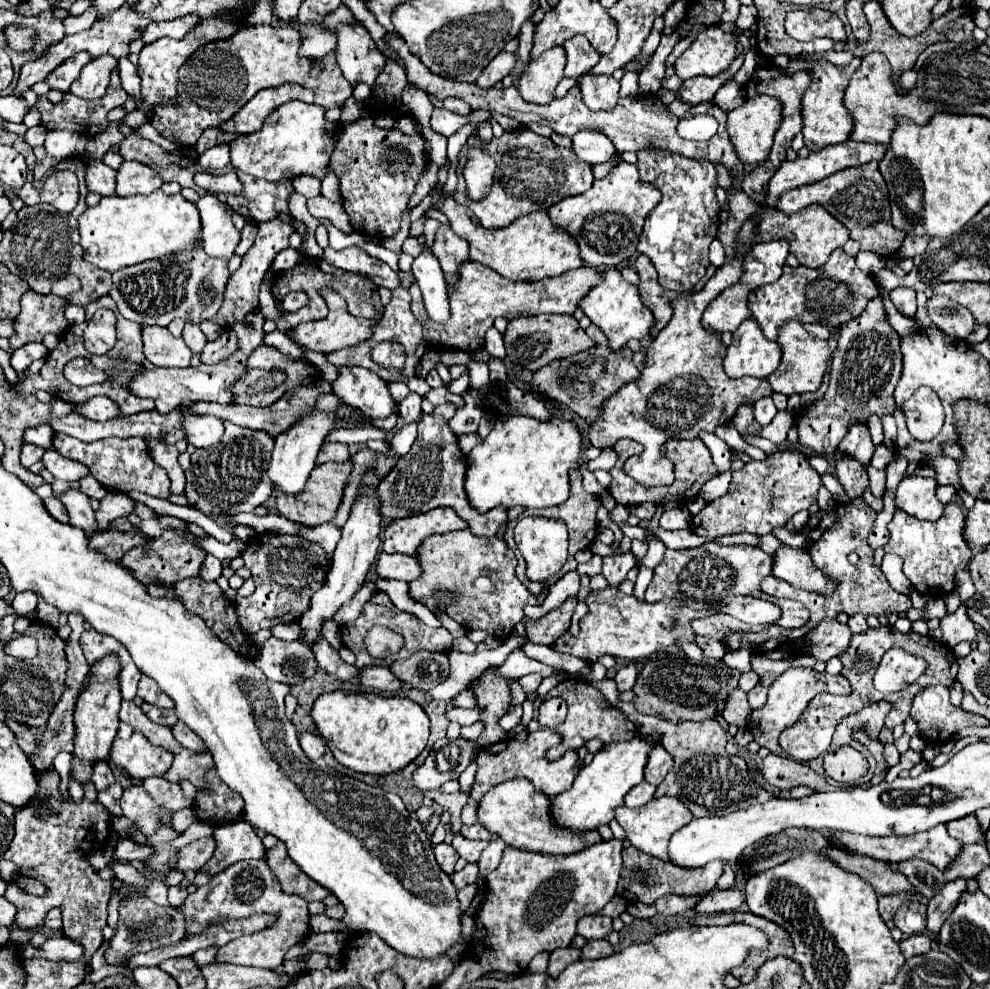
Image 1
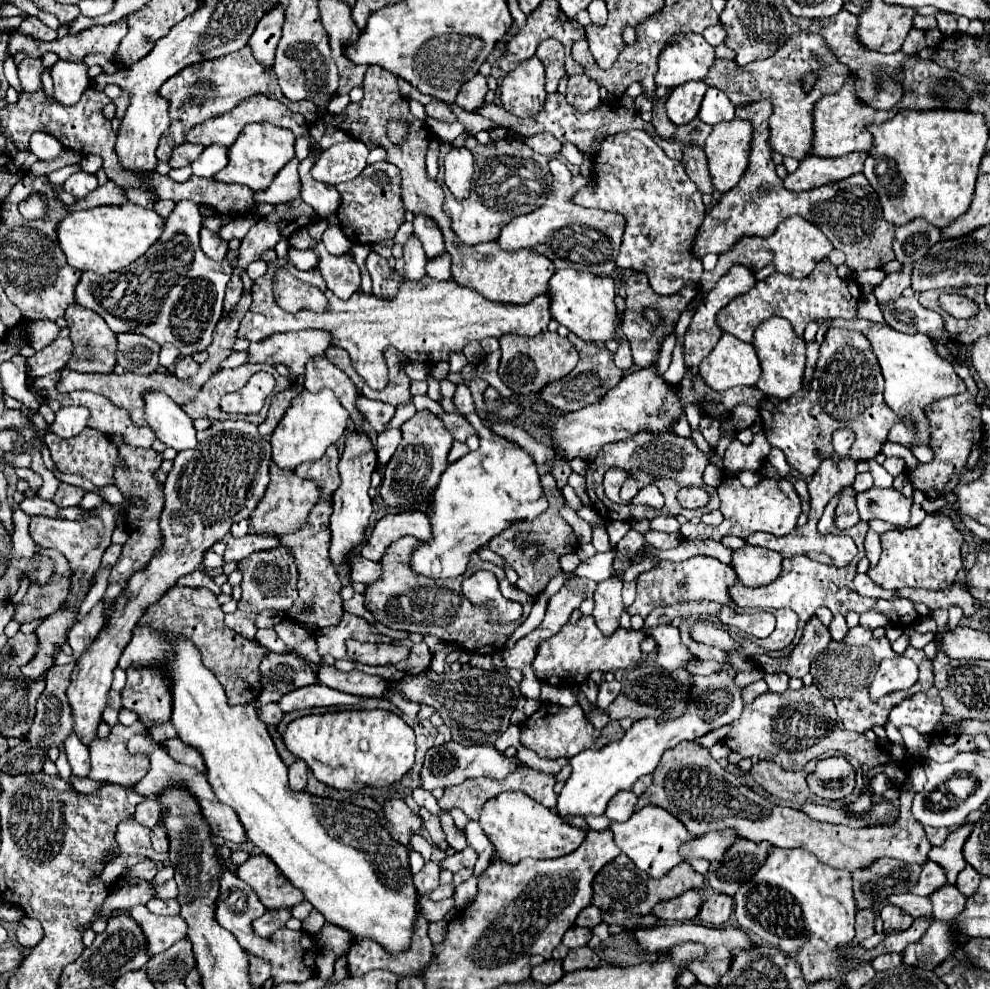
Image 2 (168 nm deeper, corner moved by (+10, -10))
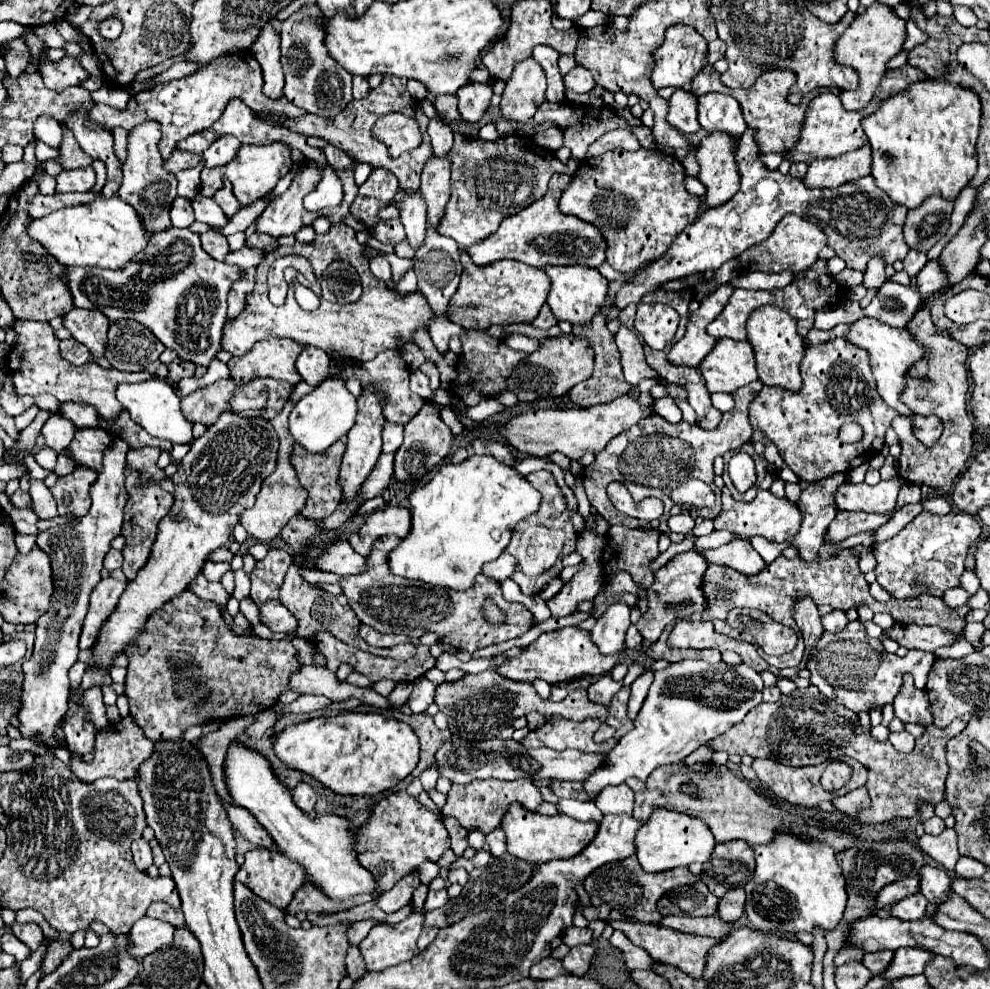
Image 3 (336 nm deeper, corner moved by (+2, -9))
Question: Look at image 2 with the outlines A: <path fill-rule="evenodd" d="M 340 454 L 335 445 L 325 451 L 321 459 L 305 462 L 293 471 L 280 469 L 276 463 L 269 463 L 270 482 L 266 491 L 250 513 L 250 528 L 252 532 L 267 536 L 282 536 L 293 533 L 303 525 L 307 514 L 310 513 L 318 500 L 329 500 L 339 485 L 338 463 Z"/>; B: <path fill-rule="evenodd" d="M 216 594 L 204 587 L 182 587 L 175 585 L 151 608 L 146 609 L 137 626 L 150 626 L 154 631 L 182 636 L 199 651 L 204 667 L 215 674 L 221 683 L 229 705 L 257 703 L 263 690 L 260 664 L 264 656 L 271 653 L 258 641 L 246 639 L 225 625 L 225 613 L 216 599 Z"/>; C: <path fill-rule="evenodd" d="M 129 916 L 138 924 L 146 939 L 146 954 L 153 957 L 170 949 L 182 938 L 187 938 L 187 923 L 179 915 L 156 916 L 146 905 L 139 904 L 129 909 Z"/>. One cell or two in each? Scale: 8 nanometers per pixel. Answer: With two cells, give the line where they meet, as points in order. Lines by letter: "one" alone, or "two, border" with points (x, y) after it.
A: two, border (293, 472), (302, 478), (311, 480), (316, 485), (319, 499)
B: one
C: one

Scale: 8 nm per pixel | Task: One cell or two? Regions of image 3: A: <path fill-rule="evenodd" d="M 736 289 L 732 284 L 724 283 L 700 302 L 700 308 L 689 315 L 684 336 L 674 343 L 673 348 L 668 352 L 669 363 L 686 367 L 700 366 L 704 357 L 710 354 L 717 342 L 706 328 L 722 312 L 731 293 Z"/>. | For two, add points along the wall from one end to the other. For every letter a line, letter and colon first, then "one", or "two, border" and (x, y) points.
A: one

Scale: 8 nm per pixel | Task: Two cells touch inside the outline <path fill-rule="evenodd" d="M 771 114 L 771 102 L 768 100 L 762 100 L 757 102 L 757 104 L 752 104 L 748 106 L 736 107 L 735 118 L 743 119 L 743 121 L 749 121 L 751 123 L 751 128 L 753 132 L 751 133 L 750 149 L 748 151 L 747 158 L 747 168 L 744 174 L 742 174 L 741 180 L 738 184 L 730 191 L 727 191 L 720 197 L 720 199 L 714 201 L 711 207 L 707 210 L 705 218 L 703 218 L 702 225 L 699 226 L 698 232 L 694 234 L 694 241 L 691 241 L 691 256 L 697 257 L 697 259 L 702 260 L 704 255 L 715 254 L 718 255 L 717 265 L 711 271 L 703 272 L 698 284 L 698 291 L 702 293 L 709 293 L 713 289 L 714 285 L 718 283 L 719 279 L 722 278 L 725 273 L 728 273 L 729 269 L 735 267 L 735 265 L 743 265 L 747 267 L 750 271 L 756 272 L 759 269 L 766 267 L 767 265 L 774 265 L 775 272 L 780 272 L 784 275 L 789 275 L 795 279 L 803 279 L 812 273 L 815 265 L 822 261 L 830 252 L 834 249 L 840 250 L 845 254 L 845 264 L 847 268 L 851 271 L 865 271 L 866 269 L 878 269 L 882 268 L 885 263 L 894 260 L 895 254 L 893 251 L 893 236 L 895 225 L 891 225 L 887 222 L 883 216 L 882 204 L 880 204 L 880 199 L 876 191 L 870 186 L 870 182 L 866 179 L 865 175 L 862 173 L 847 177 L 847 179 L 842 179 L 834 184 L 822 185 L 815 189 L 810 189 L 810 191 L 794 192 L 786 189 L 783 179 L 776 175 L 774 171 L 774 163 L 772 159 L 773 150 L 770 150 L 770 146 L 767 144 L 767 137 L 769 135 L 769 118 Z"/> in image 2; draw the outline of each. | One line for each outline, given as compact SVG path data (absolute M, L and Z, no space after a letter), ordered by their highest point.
M768 100L736 107L735 118L749 121L753 128L747 168L738 184L707 210L702 225L694 234L694 241L691 241L691 256L702 260L709 253L721 255L728 252L744 237L770 237L786 217L798 215L818 227L834 249L845 254L845 264L851 271L882 268L885 263L894 260L895 225L885 220L878 194L864 174L859 173L810 191L786 189L783 179L774 171L773 150L767 144L770 114L771 102Z
M789 215L778 225L776 231L770 237L744 237L737 241L728 252L718 255L717 265L711 271L703 272L698 284L698 291L709 293L729 269L735 265L743 265L750 271L756 272L767 265L774 265L775 272L789 275L795 279L803 279L812 273L815 265L822 261L834 246L826 238L826 235L815 225L810 224L803 217Z

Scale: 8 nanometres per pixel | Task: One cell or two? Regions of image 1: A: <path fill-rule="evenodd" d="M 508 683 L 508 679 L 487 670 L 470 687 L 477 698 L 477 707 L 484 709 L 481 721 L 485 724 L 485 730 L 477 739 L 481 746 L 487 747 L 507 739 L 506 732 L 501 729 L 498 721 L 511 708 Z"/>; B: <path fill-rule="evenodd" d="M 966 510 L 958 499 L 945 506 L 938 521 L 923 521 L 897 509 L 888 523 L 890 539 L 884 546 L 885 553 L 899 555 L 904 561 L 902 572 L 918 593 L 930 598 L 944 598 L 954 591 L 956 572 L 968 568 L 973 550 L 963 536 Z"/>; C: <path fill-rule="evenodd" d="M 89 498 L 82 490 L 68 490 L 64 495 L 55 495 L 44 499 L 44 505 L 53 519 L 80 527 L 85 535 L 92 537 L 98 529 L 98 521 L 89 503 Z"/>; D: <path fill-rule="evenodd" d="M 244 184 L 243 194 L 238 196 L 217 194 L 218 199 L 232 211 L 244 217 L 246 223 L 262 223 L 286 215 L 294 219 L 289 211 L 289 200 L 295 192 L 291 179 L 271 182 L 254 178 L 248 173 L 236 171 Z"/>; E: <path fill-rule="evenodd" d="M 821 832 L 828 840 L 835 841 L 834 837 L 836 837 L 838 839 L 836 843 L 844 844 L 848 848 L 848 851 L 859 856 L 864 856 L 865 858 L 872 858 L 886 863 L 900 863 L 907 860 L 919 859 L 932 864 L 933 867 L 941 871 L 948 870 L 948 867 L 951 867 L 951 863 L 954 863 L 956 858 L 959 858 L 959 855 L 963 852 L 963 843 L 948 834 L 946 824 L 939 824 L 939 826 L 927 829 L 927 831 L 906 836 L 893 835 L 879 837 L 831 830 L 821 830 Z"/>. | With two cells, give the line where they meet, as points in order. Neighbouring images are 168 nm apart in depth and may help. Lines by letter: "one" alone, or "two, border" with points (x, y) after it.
A: one
B: one
C: two, border (54, 496), (65, 507), (69, 522)
D: one
E: one

